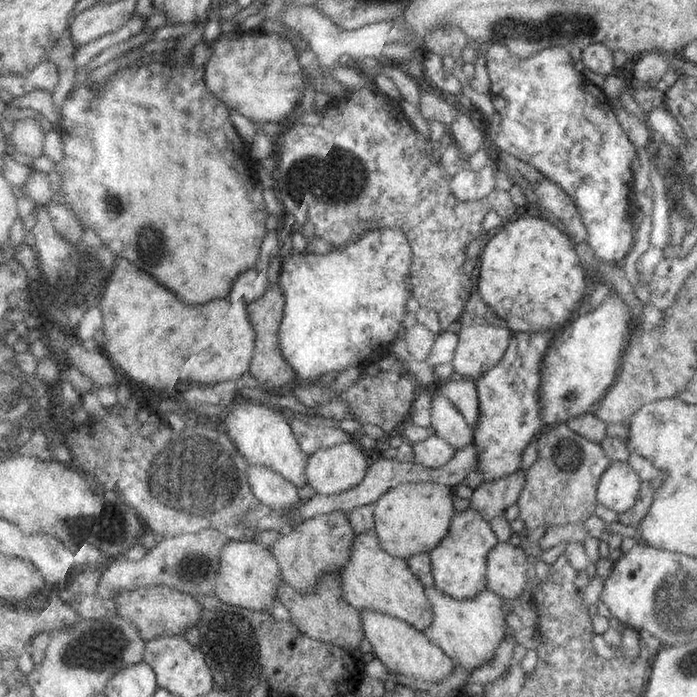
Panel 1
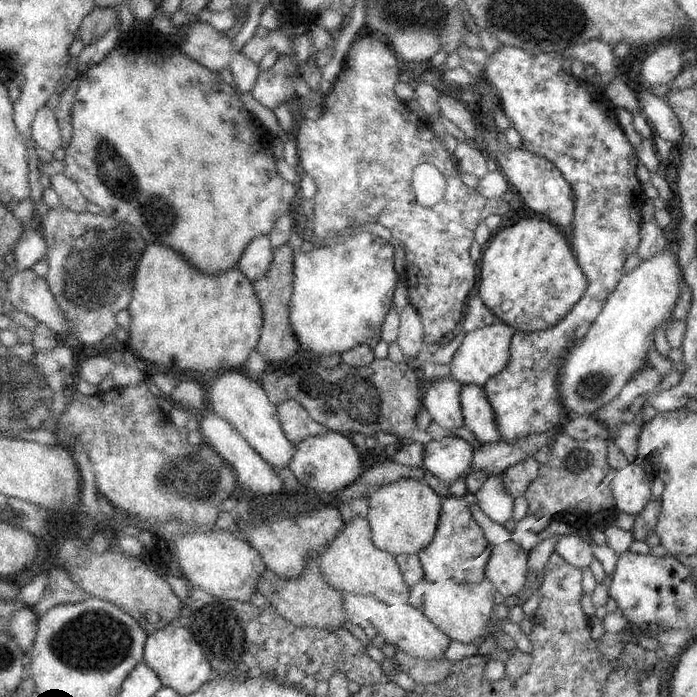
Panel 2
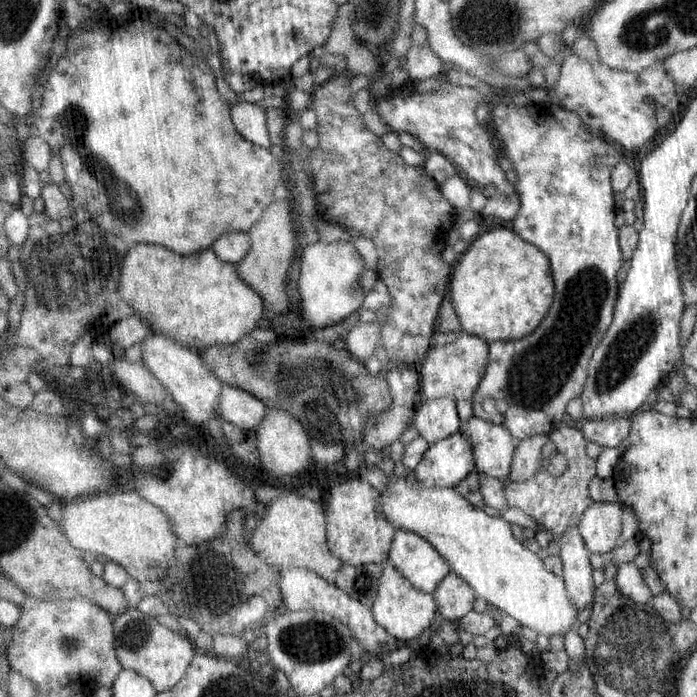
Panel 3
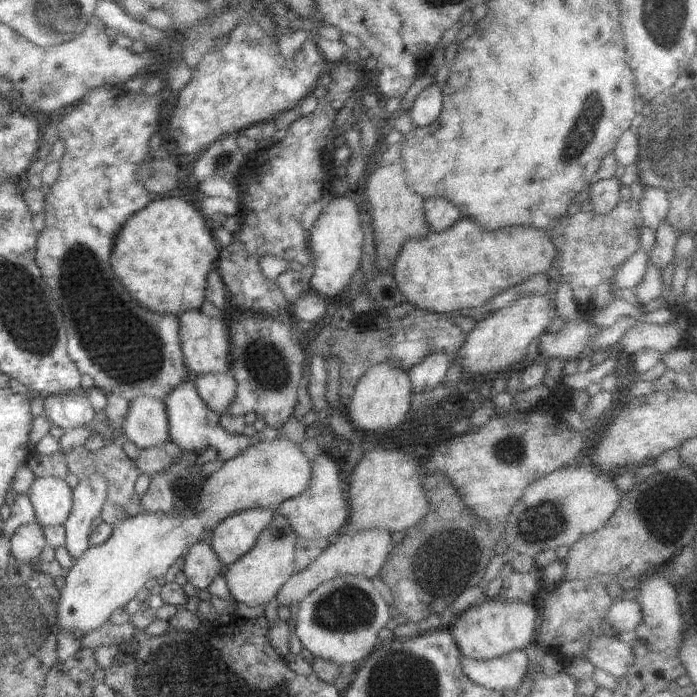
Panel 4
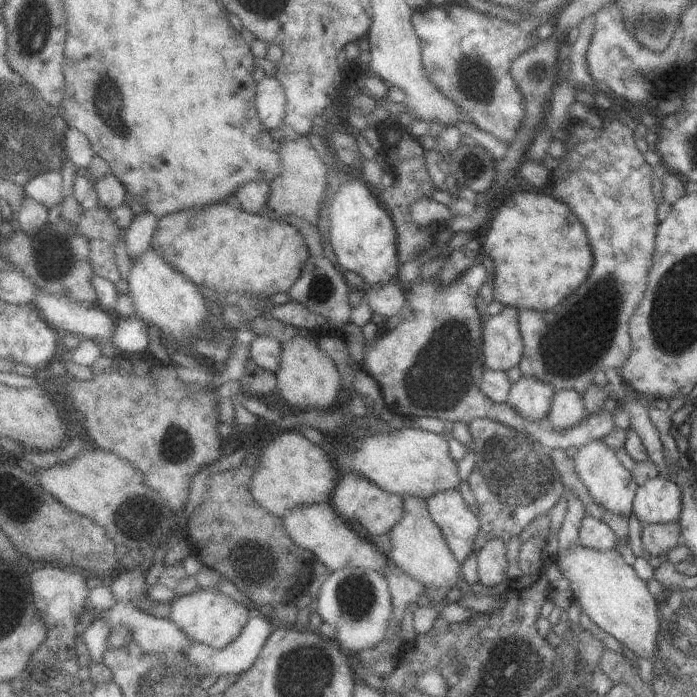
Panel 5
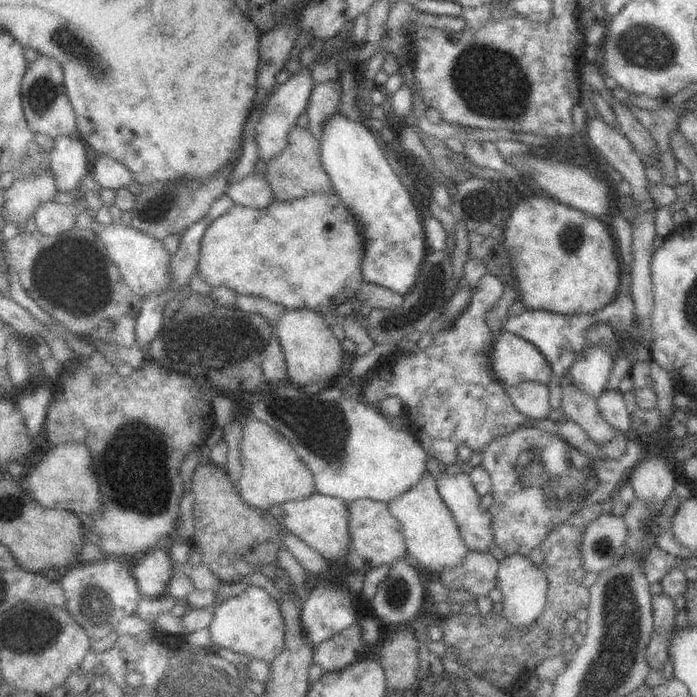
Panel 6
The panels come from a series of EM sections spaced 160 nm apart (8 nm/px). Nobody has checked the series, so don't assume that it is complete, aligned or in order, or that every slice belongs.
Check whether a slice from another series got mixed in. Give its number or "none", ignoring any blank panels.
none

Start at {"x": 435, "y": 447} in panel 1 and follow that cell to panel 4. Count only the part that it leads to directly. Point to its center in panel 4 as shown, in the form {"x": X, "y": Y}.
{"x": 192, "y": 426}

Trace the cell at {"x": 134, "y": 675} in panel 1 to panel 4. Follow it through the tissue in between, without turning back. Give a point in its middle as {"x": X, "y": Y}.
{"x": 506, "y": 672}

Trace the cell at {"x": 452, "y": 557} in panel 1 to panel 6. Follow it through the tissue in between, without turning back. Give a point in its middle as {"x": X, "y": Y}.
{"x": 455, "y": 487}

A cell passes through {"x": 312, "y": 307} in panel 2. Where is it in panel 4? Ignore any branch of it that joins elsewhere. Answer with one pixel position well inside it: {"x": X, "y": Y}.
{"x": 336, "y": 240}

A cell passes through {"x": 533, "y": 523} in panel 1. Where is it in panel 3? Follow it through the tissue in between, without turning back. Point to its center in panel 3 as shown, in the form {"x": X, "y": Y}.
{"x": 558, "y": 502}

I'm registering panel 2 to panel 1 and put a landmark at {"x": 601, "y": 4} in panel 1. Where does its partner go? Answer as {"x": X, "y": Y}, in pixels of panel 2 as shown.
{"x": 604, "y": 13}

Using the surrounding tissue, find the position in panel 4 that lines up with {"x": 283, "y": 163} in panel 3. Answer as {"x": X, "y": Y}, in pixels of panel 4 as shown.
{"x": 390, "y": 147}

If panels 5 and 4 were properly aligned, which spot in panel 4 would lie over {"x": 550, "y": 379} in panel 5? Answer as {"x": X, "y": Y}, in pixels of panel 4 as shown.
{"x": 146, "y": 379}

